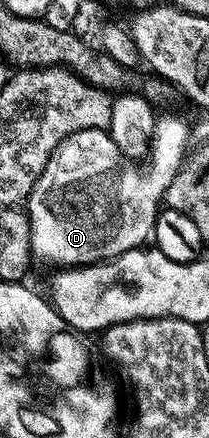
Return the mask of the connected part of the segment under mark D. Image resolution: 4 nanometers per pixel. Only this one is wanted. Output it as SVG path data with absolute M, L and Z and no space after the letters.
M158 117L156 119L151 147L151 159L153 158L153 163L150 164L149 171L146 174L140 174L136 170L137 166L121 154L120 149L116 147L115 140L105 130L76 130L71 136L67 136L67 140L60 142L55 148L55 152L47 160L45 171L32 183L29 192L27 213L29 215L29 249L32 257L36 261L38 258L41 262L50 262L51 265L57 266L53 268L72 268L74 266L94 266L96 262L108 262L110 258L116 258L118 254L144 247L150 241L153 226L157 223L159 203L165 197L165 189L169 187L171 180L175 180L181 163L185 161L187 147L190 145L190 142L188 142L189 126L183 119Z

